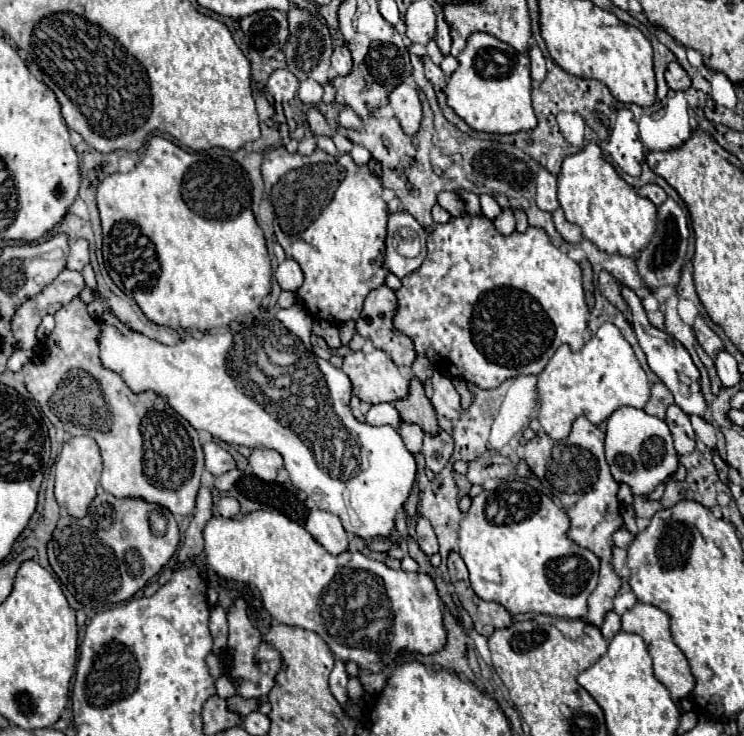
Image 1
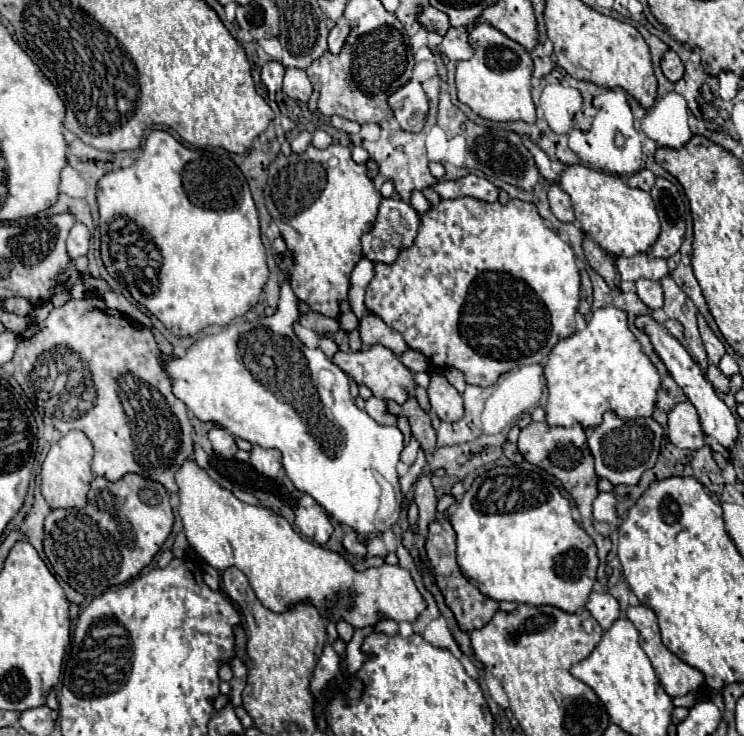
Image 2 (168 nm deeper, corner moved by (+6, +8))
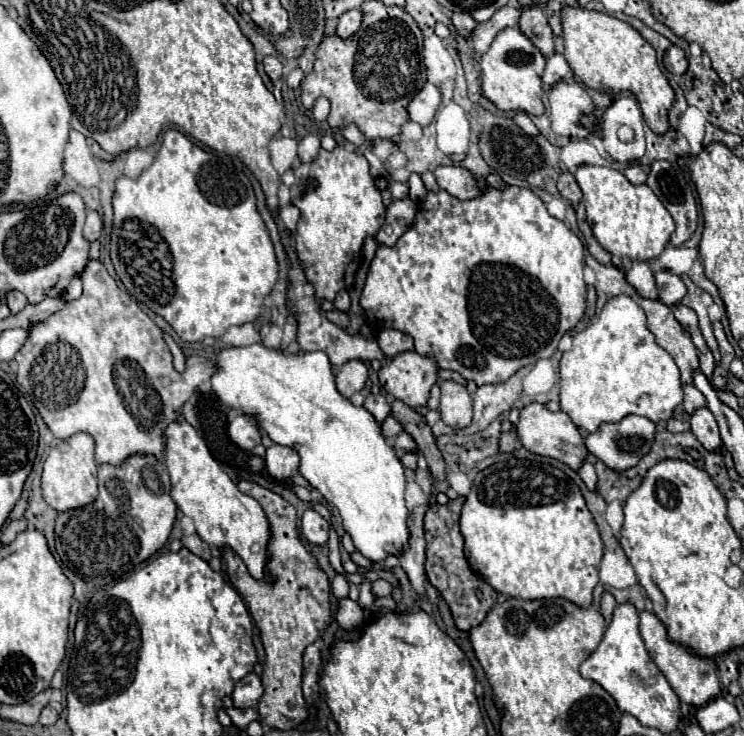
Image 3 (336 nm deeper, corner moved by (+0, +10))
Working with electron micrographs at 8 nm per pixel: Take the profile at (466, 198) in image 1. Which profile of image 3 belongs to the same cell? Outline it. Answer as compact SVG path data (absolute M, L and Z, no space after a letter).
M461 165L437 167L433 175L435 175L441 189L445 189L449 195L453 195L461 201L481 197L489 189L485 179L477 179L469 169L465 169Z

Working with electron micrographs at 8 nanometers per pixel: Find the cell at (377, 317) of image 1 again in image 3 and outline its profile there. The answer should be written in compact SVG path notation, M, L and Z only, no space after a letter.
M385 329L375 339L377 339L379 347L383 349L383 353L387 357L395 357L395 355L399 355L403 351L413 349L413 339L409 335L405 335L405 333L401 333L401 331L397 331L397 329Z

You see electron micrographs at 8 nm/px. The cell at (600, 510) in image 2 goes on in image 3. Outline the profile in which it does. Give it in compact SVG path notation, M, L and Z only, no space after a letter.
M589 461L583 463L583 467L579 469L579 475L581 475L581 479L583 479L583 483L587 485L589 491L599 493L599 487L597 487L597 473L595 473L595 467L593 467Z

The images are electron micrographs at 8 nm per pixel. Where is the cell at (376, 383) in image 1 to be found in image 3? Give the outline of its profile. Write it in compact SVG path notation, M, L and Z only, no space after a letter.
M405 351L383 365L377 375L389 395L409 407L419 407L427 403L429 389L437 381L437 363L415 351Z

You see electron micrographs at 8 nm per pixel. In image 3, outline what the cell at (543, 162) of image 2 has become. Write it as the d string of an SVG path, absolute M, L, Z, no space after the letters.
M517 113L517 117L515 117L515 123L527 133L527 135L531 135L531 137L537 137L539 135L539 131L537 131L537 127L533 125L533 121L525 115L525 113Z

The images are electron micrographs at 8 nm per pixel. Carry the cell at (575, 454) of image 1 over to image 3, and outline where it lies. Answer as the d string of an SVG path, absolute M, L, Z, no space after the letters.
M531 403L521 409L521 419L517 423L517 435L521 439L521 445L527 451L531 451L535 455L543 455L543 457L553 457L553 459L569 465L573 471L579 471L587 457L583 437L581 437L579 429L573 425L573 421L569 419L569 415L565 415L563 411L551 413L541 403Z

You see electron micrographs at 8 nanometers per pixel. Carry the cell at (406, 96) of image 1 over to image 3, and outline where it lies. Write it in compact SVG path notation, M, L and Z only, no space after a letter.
M425 83L423 89L411 99L411 103L407 107L409 119L419 123L421 127L427 127L433 121L439 105L441 105L439 89L433 83Z

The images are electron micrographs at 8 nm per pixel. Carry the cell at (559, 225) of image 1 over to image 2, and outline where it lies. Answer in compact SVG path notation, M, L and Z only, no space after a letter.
M553 183L549 187L549 203L551 203L551 209L553 209L553 213L555 213L555 217L559 221L563 221L563 223L575 221L571 199L569 199L569 195L557 183Z

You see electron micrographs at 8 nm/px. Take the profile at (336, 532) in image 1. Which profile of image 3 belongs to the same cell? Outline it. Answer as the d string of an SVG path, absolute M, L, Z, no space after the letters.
M309 507L301 517L301 533L307 541L315 545L323 545L327 543L327 537L329 537L329 521Z

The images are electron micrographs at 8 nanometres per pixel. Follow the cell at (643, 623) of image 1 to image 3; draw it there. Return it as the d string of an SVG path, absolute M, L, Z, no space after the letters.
M653 611L639 613L639 631L641 631L641 637L645 641L645 647L651 655L651 659L655 661L655 665L665 675L665 679L669 681L669 685L673 687L673 691L677 693L677 697L681 701L701 707L701 705L709 703L713 697L719 697L721 687L719 687L719 679L717 679L717 665L709 659L701 659L701 657L689 653L687 649L683 649L677 643L671 643L667 639L667 631L665 631L663 623L657 619L657 615Z

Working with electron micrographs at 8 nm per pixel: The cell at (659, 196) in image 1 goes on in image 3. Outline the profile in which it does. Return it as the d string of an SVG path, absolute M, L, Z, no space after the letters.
M633 163L633 165L627 165L623 169L625 177L631 181L631 183L645 183L647 181L647 175L649 175L649 165L641 165L641 163Z

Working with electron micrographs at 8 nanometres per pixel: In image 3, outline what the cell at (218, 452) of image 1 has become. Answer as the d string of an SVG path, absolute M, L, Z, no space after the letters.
M231 411L228 414L228 433L231 441L245 451L251 451L255 445L261 443L261 431L255 427L249 415L240 411Z

